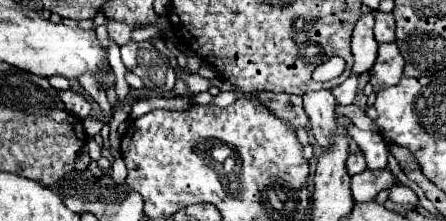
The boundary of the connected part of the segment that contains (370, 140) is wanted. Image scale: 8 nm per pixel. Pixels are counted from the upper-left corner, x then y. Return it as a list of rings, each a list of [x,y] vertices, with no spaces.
[[[353,124],[347,126],[347,134],[357,142],[357,146],[361,148],[361,152],[365,154],[369,170],[381,170],[381,168],[387,166],[389,152],[387,152],[385,140],[379,134],[375,134],[375,132],[363,132],[363,130],[359,130]]]

